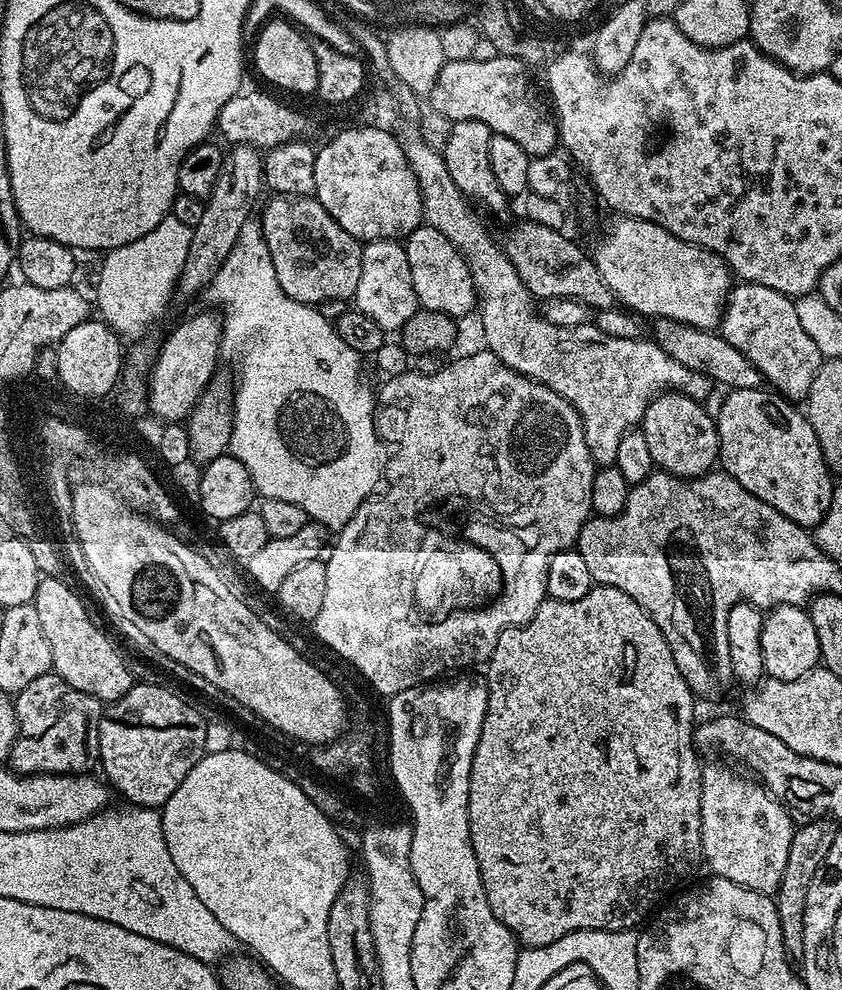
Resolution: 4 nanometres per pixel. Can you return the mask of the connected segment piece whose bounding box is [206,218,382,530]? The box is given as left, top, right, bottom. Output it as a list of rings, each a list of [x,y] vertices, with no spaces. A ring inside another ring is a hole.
[[[250,218],[242,226],[238,234],[238,242],[234,242],[234,250],[222,262],[222,266],[216,271],[216,277],[206,289],[209,296],[216,304],[224,307],[222,315],[222,340],[234,351],[240,352],[240,381],[236,384],[236,396],[234,392],[234,403],[232,410],[232,433],[228,442],[228,452],[246,470],[252,479],[252,487],[263,499],[282,498],[282,502],[294,502],[294,506],[302,506],[304,513],[308,515],[309,521],[320,524],[325,530],[339,530],[354,518],[358,506],[366,497],[377,491],[382,480],[382,448],[376,439],[376,422],[374,419],[374,396],[368,393],[360,385],[360,364],[362,357],[342,342],[342,338],[336,336],[336,329],[331,319],[323,316],[319,307],[311,304],[299,304],[297,300],[291,300],[278,282],[278,274],[274,274],[274,262],[270,258],[270,246],[266,246],[264,237],[264,225],[259,219]]]

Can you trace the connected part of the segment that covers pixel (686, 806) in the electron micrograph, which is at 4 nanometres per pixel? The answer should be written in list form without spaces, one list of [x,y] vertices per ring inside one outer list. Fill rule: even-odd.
[[[594,586],[574,602],[544,599],[534,618],[519,626],[509,626],[500,635],[491,658],[486,662],[487,668],[486,714],[470,766],[468,825],[470,842],[478,858],[478,870],[482,874],[482,886],[486,890],[490,910],[494,910],[494,918],[505,924],[528,950],[550,946],[550,942],[558,942],[558,938],[572,932],[635,929],[635,924],[644,915],[647,917],[661,903],[659,900],[663,896],[671,897],[681,887],[679,884],[702,860],[702,761],[694,743],[696,708],[692,705],[694,697],[690,686],[686,678],[682,678],[682,670],[678,670],[678,662],[674,662],[670,646],[666,646],[662,630],[658,630],[654,618],[650,618],[650,614],[646,614],[646,610],[642,610],[630,594],[617,588]]]

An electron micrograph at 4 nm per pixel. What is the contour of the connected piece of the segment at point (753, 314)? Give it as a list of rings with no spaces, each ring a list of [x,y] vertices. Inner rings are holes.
[[[737,283],[731,289],[722,313],[722,335],[730,345],[742,350],[744,357],[767,383],[769,380],[781,392],[779,395],[783,399],[807,401],[810,382],[814,382],[814,374],[818,374],[822,355],[803,330],[793,297],[783,296],[778,290],[770,290],[761,284]]]

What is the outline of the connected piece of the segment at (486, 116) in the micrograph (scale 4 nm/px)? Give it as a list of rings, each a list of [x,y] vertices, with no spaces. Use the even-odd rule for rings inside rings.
[[[499,54],[489,61],[449,60],[441,66],[426,100],[432,103],[433,110],[438,115],[445,116],[448,122],[458,120],[486,122],[486,126],[490,126],[495,135],[514,138],[514,142],[518,142],[518,146],[522,146],[522,150],[526,150],[529,157],[550,155],[558,148],[558,124],[551,112],[539,107],[539,101],[532,95],[535,86],[528,73],[528,69],[520,71],[520,66],[513,59],[504,58]]]

